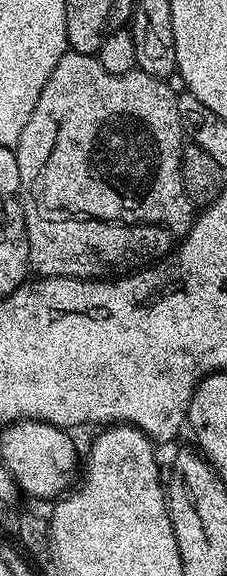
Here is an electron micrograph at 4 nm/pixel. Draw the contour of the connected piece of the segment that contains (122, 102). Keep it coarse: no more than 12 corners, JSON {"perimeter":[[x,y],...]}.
{"perimeter":[[67,52],[16,147],[30,269],[125,276],[196,207],[169,81]]}

